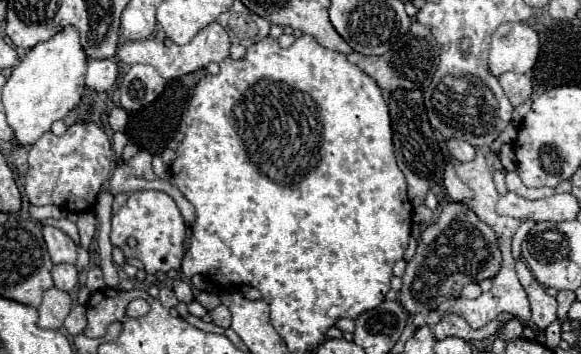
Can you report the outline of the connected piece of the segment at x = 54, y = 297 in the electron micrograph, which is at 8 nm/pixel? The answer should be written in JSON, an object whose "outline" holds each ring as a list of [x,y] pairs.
{"outline":[[[49,288],[47,292],[43,292],[41,306],[37,308],[39,312],[37,326],[39,328],[61,328],[69,310],[71,310],[69,294],[59,288]]]}

